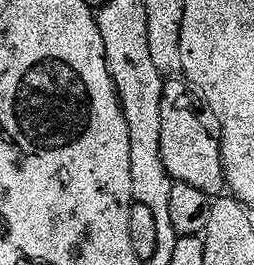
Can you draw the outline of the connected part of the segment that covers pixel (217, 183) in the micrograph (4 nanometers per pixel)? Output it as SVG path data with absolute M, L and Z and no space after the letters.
M166 81L161 101L163 132L161 133L161 155L167 172L174 183L182 182L191 188L199 188L211 200L226 193L225 169L221 159L220 141L201 123L199 115L189 103L190 91L186 83Z

